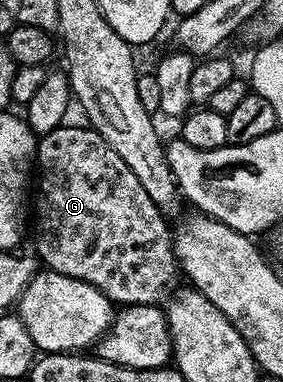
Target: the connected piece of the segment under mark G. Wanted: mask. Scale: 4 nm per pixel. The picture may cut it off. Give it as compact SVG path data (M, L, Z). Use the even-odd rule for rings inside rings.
M88 125L68 126L39 136L36 144L34 167L40 170L40 180L34 191L35 254L39 262L49 271L94 285L113 304L159 304L178 276L169 220L150 201L150 193L134 177L134 169L98 132Z

